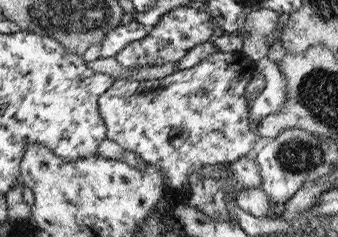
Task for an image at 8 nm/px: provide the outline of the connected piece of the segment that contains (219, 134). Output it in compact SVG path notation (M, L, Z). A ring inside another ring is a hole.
M219 51L215 54L209 55L209 57L203 59L195 67L191 69L183 69L183 71L175 71L171 75L161 79L153 79L149 81L129 81L129 79L114 79L113 85L99 97L97 104L99 104L99 114L105 122L107 133L107 139L117 142L123 148L129 151L135 152L143 161L147 161L154 166L157 166L163 176L165 176L165 182L169 188L173 188L177 191L184 191L189 186L189 177L191 173L195 172L197 168L202 168L205 165L223 165L229 164L233 161L237 161L239 157L248 156L249 151L254 151L255 134L251 132L251 125L249 124L250 114L250 101L246 97L246 87L253 77L257 73L256 61L253 61L248 55L241 52L221 53Z

